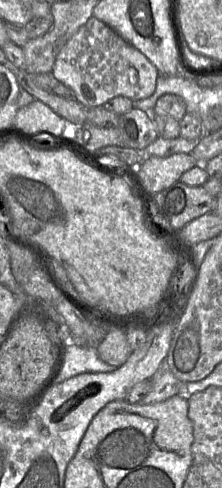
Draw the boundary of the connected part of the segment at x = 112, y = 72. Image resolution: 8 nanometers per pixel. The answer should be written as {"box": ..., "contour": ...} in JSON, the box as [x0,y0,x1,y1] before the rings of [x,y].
{"box":[51,16,159,108],"contour":[[[94,16],[81,26],[60,50],[51,73],[57,80],[72,89],[76,100],[88,108],[103,107],[110,99],[119,96],[127,97],[132,101],[146,99],[154,93],[159,76],[157,68],[143,53]]]}

